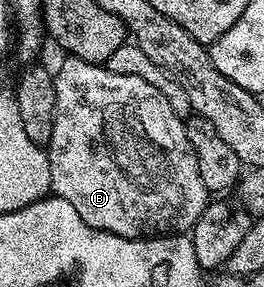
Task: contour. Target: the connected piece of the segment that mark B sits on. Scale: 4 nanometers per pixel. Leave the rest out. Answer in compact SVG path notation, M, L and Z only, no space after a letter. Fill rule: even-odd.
M72 56L62 57L61 67L56 67L55 80L55 128L51 128L51 140L47 147L51 164L51 190L54 195L67 204L75 207L75 212L91 228L106 230L115 236L124 238L156 238L167 234L183 234L192 231L195 220L203 212L205 205L211 201L209 191L203 188L203 180L199 176L199 164L195 164L195 152L191 144L187 144L185 123L171 108L167 96L155 88L155 84L147 84L147 80L139 80L139 76L119 76L119 72L111 72L104 64L79 60Z

